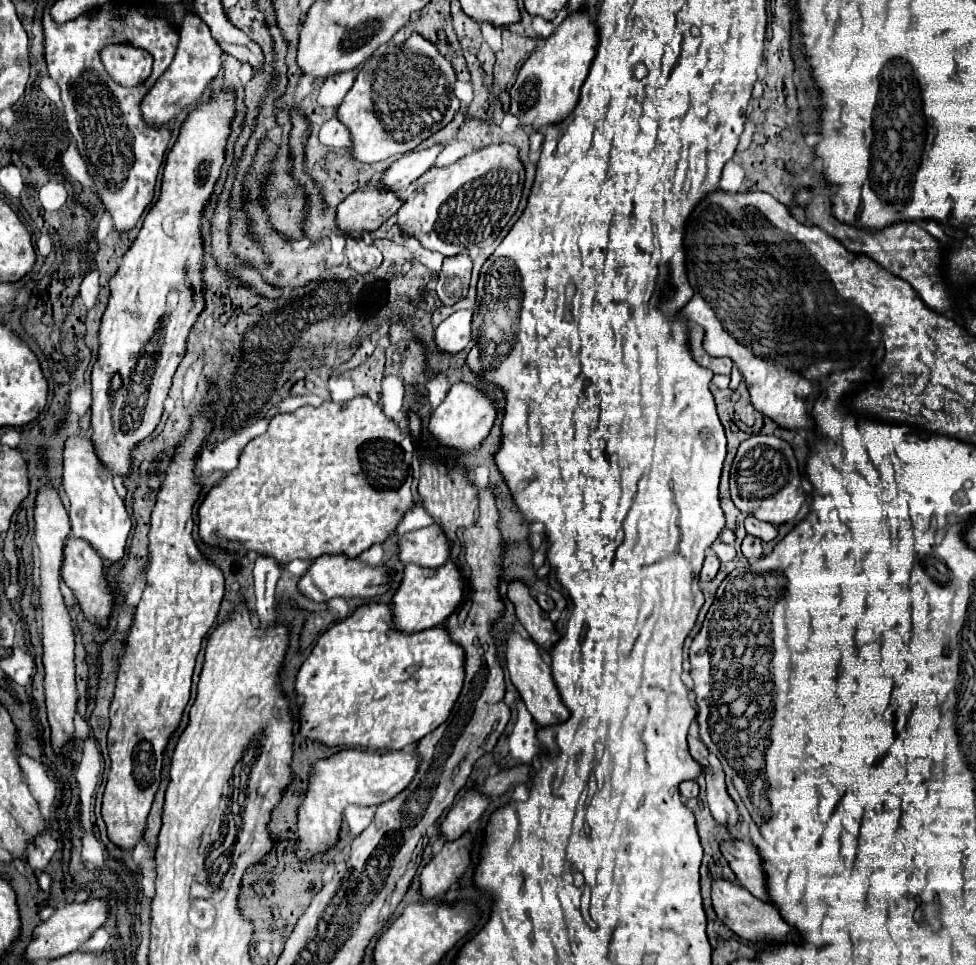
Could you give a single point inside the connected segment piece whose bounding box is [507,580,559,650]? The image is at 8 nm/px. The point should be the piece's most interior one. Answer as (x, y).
(536, 622)

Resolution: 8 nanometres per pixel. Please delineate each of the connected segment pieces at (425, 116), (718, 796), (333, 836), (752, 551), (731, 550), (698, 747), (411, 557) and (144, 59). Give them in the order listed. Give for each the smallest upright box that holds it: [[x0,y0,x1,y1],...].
[[337,34,459,164],[707,768,739,826],[295,750,417,864],[741,534,763,560],[711,540,736,563],[689,738,709,766],[399,524,451,568],[101,44,153,86]]

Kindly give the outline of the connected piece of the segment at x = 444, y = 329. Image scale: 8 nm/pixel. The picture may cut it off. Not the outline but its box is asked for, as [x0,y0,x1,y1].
[435,310,473,354]

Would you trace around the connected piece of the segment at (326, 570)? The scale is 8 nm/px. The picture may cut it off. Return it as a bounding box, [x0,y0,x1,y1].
[297,554,389,602]

